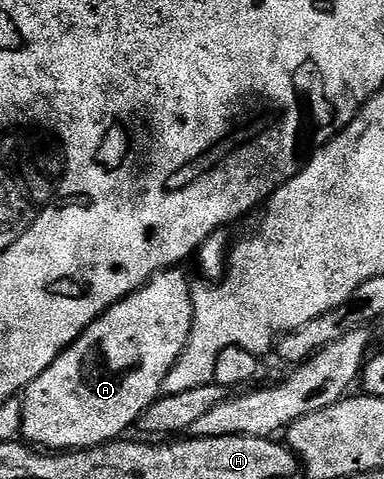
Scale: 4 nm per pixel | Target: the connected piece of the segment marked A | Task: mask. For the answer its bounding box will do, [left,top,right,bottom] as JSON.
[22,267,193,452]

